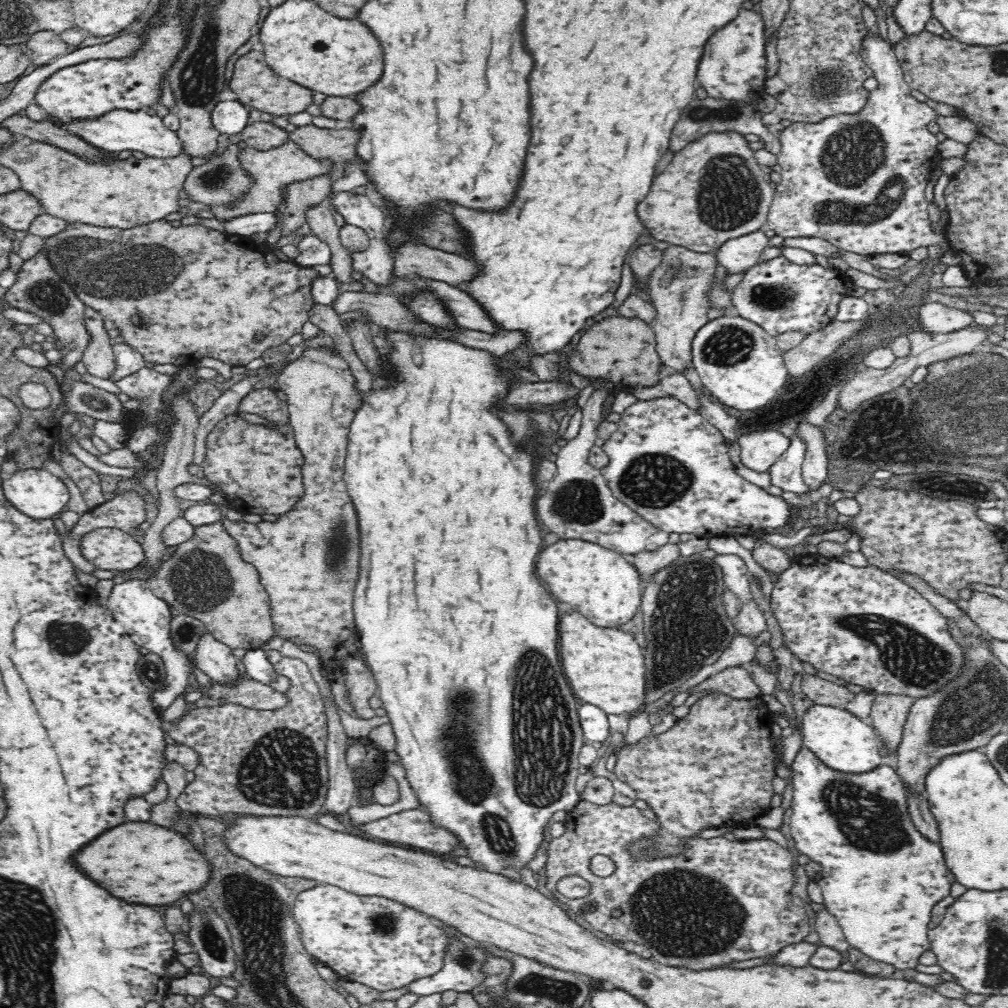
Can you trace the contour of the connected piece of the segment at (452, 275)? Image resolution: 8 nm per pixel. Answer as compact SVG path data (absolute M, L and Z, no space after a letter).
M411 242L391 248L391 252L394 261L392 275L398 278L417 275L458 286L464 282L472 282L482 270L482 266L474 260L428 246L414 246Z

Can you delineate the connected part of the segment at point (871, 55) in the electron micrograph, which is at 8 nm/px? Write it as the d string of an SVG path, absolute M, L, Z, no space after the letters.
M868 32L866 38L864 38L864 42L862 42L860 53L862 53L866 65L873 71L873 77L878 81L878 87L869 92L868 103L859 114L840 114L816 123L792 123L780 134L779 138L782 150L777 154L777 164L781 166L781 182L774 189L775 196L767 216L766 227L774 230L775 235L782 236L782 238L798 238L798 236L810 238L810 236L814 236L814 238L828 240L830 244L834 244L834 246L837 246L841 250L848 250L848 252L855 252L866 257L877 254L908 254L912 250L920 248L920 246L930 246L933 244L940 245L946 251L952 251L953 248L951 248L951 244L945 237L944 232L938 234L932 229L932 222L928 214L929 203L926 201L926 196L924 195L924 188L930 182L930 170L936 169L939 166L939 161L942 159L941 154L938 152L939 142L936 136L927 128L928 123L937 118L937 114L930 106L918 102L918 100L915 100L911 96L911 89L905 82L904 72L892 44L890 45L890 43L882 39L880 35L875 36Z

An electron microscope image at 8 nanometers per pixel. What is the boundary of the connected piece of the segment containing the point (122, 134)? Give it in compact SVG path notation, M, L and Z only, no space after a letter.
M112 110L108 114L102 114L102 117L93 119L80 119L70 122L70 124L60 124L58 127L67 128L70 133L78 135L86 144L96 147L100 151L108 153L127 151L138 151L146 154L147 157L170 158L184 153L182 141L173 132L163 126L163 118L150 116L147 110Z

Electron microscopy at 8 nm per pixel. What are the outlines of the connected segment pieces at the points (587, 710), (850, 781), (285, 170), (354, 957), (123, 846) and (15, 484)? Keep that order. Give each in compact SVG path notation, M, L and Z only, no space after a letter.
M580 703L578 712L582 722L584 742L591 745L601 745L612 733L609 728L607 714L598 706Z
M802 746L794 758L790 768L793 774L793 798L790 804L792 815L790 816L790 833L795 842L795 848L800 854L806 854L810 860L818 862L822 871L818 873L815 882L820 886L823 894L823 905L827 911L837 919L846 940L854 949L858 949L874 960L891 964L898 970L912 970L919 964L922 954L930 951L930 939L928 939L929 924L931 921L931 910L933 906L950 894L950 886L954 884L955 878L945 865L941 844L926 839L916 829L912 817L908 812L907 791L902 784L902 779L896 770L889 765L880 765L870 772L852 774L851 772L839 772L828 768L819 758L806 746Z
M292 140L284 142L278 148L266 151L257 150L250 146L242 146L242 150L238 150L238 162L241 162L240 166L253 178L253 185L250 185L250 188L242 195L242 200L238 204L234 204L234 206L209 206L214 218L221 223L240 216L246 216L246 214L276 212L276 210L279 210L282 200L284 200L282 194L286 194L288 184L302 182L302 180L316 178L316 176L328 176L332 166L334 166L332 159L310 157L298 143L295 144Z
M317 884L297 894L293 917L301 928L302 944L346 981L360 982L374 990L386 992L409 986L419 978L436 974L443 967L443 956L451 936L439 920L395 900L352 894L331 884Z
M130 822L102 834L102 838L84 846L78 854L78 866L96 882L102 882L114 896L128 902L146 902L150 906L172 904L190 892L202 890L210 876L212 863L182 834L150 822Z
M19 468L3 482L6 498L26 516L52 519L66 510L70 492L60 478L44 468Z

